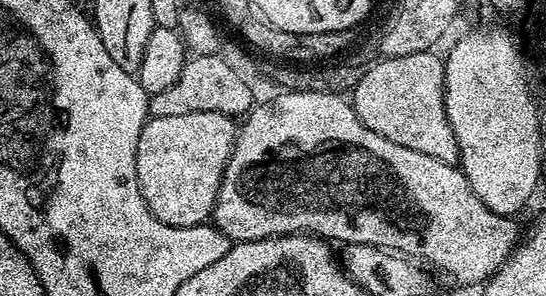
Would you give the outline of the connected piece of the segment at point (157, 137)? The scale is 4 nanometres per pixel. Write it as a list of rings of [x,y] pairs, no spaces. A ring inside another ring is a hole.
[[[184,112],[184,116],[160,116],[159,118],[150,118],[142,125],[140,132],[140,144],[136,148],[136,176],[140,184],[140,192],[148,204],[148,208],[158,219],[169,226],[201,226],[214,213],[216,196],[220,192],[220,184],[224,176],[224,168],[228,164],[230,154],[234,150],[234,140],[236,137],[236,122],[229,114],[220,112]]]

